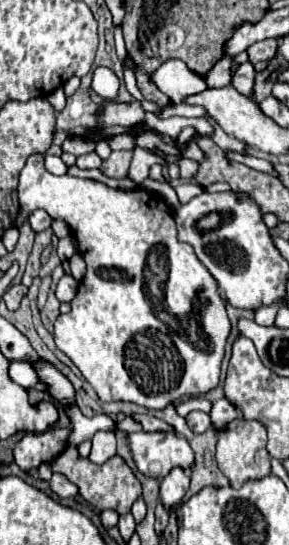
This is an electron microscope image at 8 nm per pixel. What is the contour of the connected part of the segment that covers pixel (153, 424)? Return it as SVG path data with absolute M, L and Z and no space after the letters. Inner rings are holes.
M131 414L131 418L135 422L139 422L143 426L145 432L157 432L157 430L173 430L171 426L167 426L165 422L161 422L159 418L151 416L151 414Z

